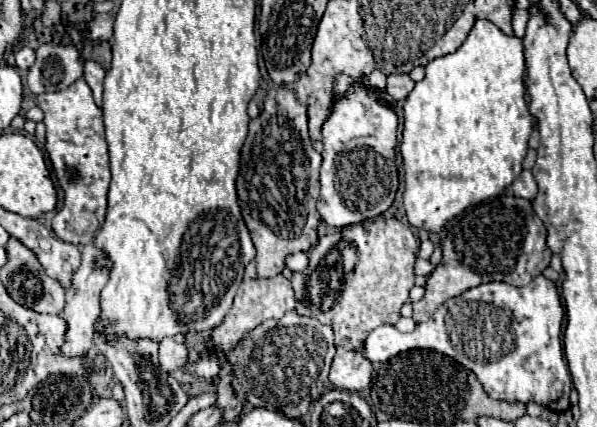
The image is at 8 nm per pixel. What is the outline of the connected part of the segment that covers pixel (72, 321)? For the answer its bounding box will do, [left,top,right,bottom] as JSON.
[59,244,109,358]

